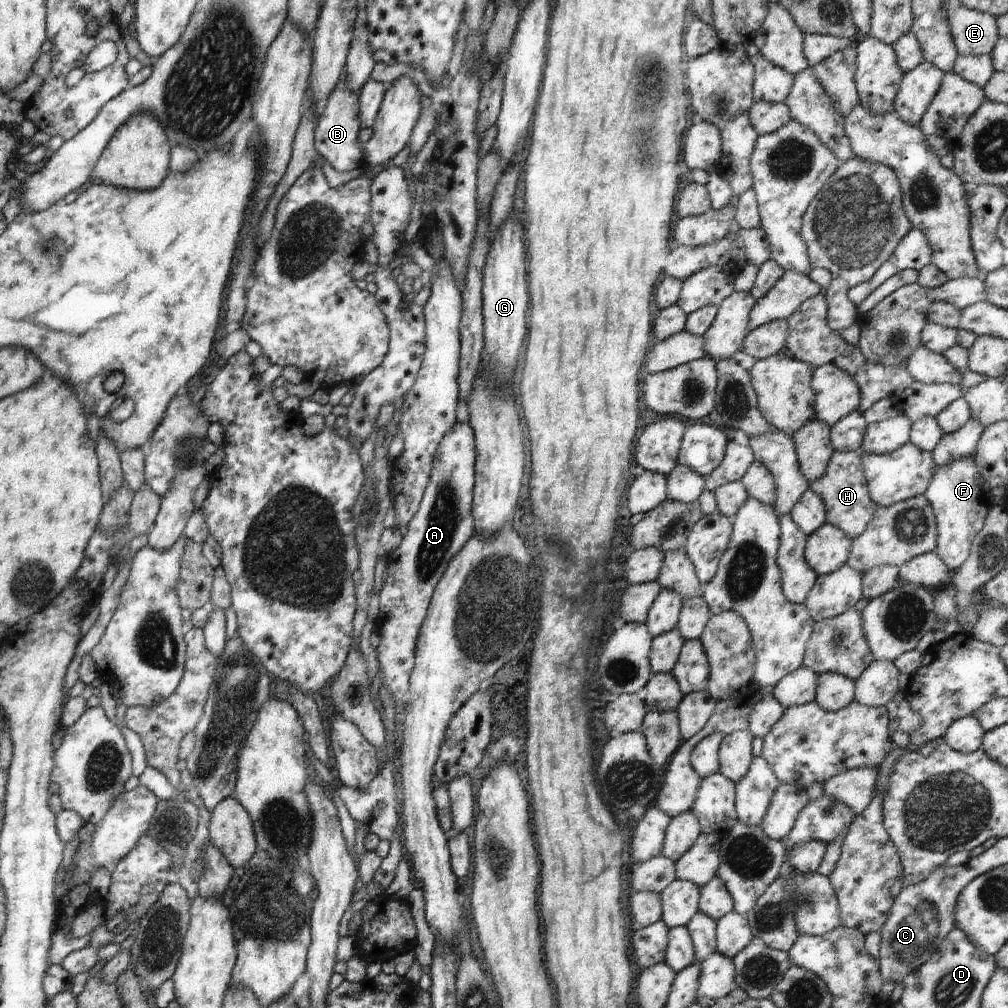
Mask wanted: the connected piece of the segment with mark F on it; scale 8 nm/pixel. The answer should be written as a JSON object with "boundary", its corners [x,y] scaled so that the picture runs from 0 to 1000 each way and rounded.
{"boundary":[[[958,452],[954,456],[944,456],[937,462],[931,462],[927,465],[923,482],[916,490],[925,502],[930,518],[930,536],[926,548],[938,559],[943,568],[960,556],[966,534],[976,524],[978,511],[985,502],[983,485],[972,472],[966,456],[966,452]]]}

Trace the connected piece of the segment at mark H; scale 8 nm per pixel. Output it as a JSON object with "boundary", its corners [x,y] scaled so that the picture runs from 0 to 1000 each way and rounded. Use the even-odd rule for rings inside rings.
{"boundary":[[[825,447],[823,458],[819,462],[817,472],[803,480],[803,485],[808,487],[817,498],[819,519],[834,524],[844,535],[854,531],[869,508],[870,500],[863,494],[861,480],[855,464],[855,454],[851,447],[831,448]]]}

